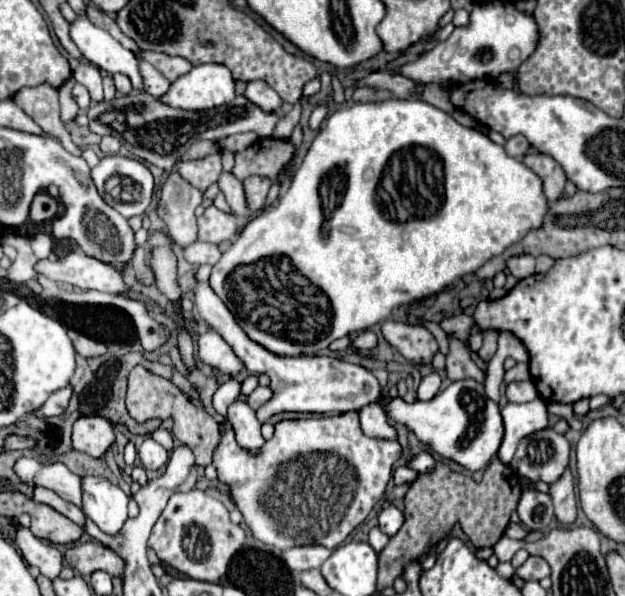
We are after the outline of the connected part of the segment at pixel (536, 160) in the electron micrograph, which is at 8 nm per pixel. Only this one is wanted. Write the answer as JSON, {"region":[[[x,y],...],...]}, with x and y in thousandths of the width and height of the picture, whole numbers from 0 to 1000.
{"region":[[[843,258],[843,262],[837,262],[837,275],[843,282],[850,282],[869,302],[869,319],[872,319],[878,342],[885,342],[888,336],[894,336],[901,329],[907,299],[904,299],[901,282],[882,262]]]}

